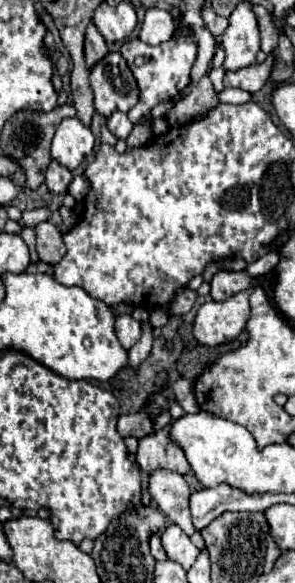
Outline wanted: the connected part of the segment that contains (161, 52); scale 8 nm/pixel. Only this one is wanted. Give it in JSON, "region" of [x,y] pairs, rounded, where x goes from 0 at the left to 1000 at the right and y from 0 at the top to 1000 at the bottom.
{"region":[[[637,45],[637,48],[617,48],[617,55],[590,65],[576,65],[569,72],[542,75],[542,79],[508,79],[495,72],[481,72],[475,65],[454,65],[441,72],[427,72],[414,82],[407,82],[407,93],[427,99],[447,127],[461,130],[468,137],[468,151],[475,151],[475,175],[468,182],[454,182],[441,192],[434,192],[434,202],[447,213],[492,211],[508,214],[519,223],[519,230],[542,233],[559,230],[573,223],[566,208],[549,202],[505,204],[502,197],[508,189],[549,175],[549,172],[583,172],[597,165],[610,165],[624,158],[624,151],[644,144],[644,120],[651,120],[651,110],[664,106],[664,96],[671,96],[671,65],[658,58],[658,48]]]}

